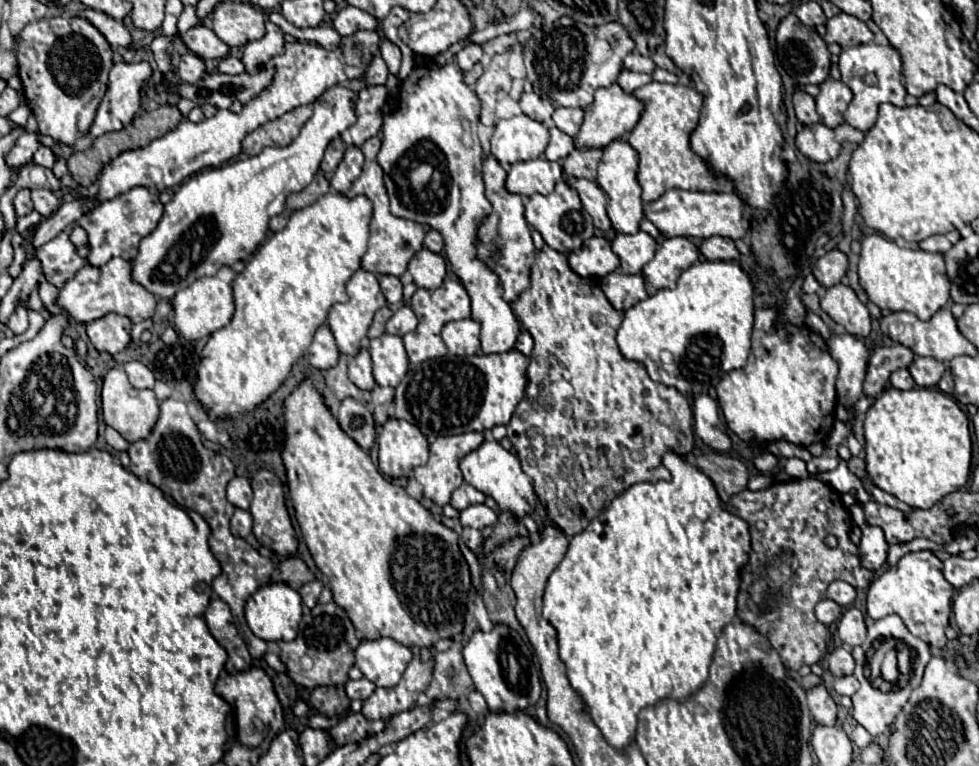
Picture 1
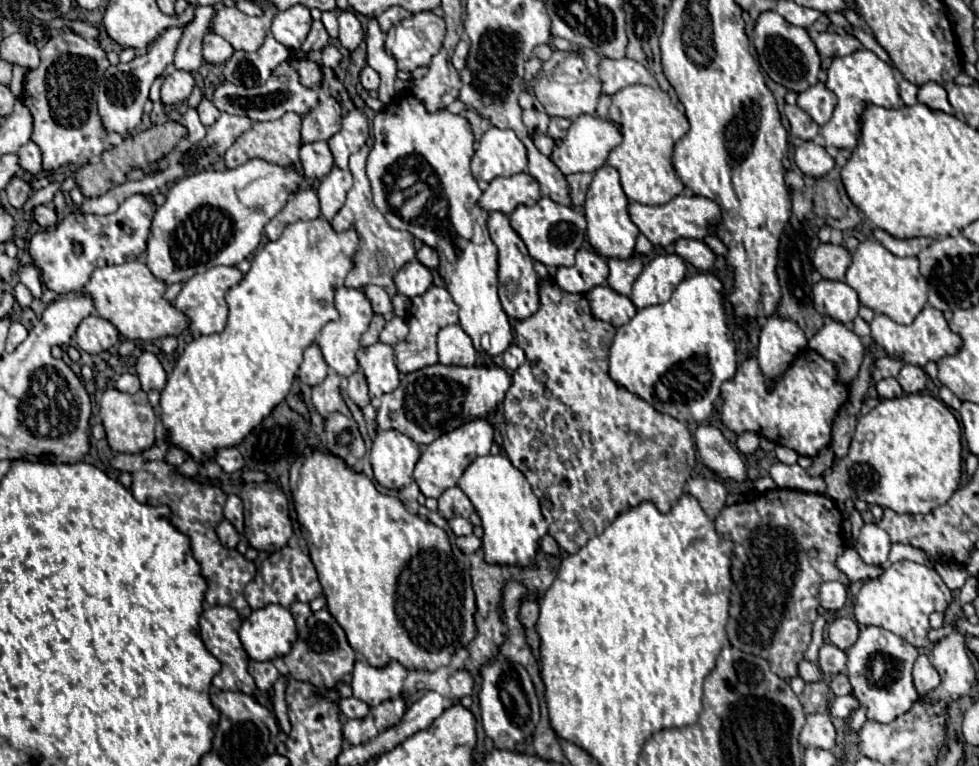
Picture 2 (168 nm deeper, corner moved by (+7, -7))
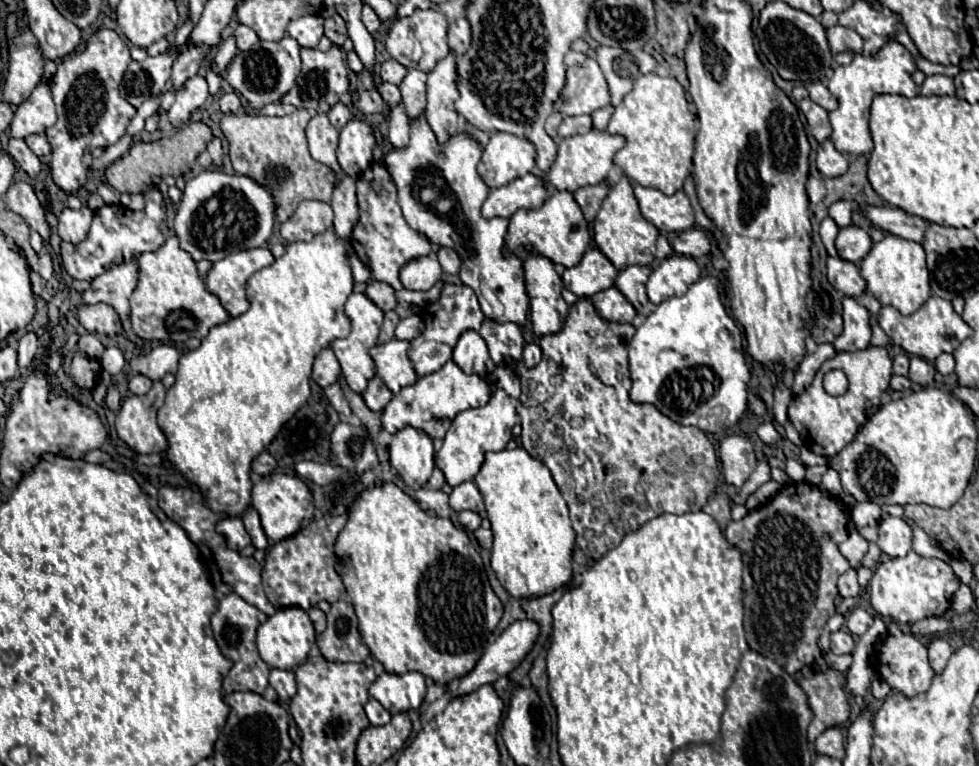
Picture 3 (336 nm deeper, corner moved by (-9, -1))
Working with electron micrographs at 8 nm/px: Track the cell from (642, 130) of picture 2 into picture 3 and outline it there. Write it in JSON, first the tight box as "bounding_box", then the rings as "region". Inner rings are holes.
{"bounding_box":[606,73,696,195],"region":[[[656,73],[636,79],[630,93],[614,109],[606,131],[622,135],[626,145],[614,155],[614,163],[636,183],[656,187],[666,195],[682,189],[684,179],[692,169],[696,117],[688,109],[682,85],[674,77],[660,77]]]}

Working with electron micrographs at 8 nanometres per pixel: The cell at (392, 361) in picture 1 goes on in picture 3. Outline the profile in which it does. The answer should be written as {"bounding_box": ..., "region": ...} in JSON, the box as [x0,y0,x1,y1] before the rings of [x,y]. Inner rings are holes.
{"bounding_box":[370,339,418,395],"region":[[[392,339],[388,343],[378,343],[370,349],[370,357],[376,365],[376,375],[386,383],[386,387],[398,395],[402,387],[418,381],[418,375],[408,359],[408,341]]]}

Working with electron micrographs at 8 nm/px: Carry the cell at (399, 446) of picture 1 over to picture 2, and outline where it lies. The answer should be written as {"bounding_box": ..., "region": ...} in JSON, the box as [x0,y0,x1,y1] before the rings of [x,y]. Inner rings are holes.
{"bounding_box":[370,429,420,489],"region":[[[396,429],[380,431],[370,449],[374,479],[386,489],[402,489],[412,481],[418,457],[420,449],[410,437]]]}

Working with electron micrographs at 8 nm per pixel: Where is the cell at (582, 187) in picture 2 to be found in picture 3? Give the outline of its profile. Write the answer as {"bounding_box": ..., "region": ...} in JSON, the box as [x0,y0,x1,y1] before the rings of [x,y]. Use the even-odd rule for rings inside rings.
{"bounding_box":[574,183,608,221],"region":[[[604,183],[600,185],[588,185],[588,187],[582,187],[574,193],[574,199],[576,203],[580,205],[584,217],[588,221],[594,221],[598,209],[600,209],[600,203],[604,201],[604,197],[608,195],[608,187]]]}

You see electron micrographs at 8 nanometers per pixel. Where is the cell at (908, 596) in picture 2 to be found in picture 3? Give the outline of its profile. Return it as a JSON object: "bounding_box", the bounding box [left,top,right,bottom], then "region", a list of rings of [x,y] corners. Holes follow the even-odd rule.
{"bounding_box":[870,551,960,625],"region":[[[908,551],[906,557],[892,557],[880,561],[870,579],[870,601],[880,617],[890,617],[902,625],[932,615],[942,615],[950,609],[952,595],[960,587],[952,567],[942,559],[926,559],[916,551]]]}

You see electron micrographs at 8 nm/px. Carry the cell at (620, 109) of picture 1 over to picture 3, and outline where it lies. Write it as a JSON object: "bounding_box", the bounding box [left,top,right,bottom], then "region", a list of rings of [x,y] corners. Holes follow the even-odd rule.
{"bounding_box":[542,131,624,193],"region":[[[590,131],[584,135],[572,135],[566,137],[560,145],[558,145],[558,157],[554,161],[554,165],[548,169],[548,173],[542,175],[544,183],[552,185],[558,191],[570,191],[574,193],[580,187],[586,185],[598,185],[606,179],[606,173],[610,171],[612,157],[614,153],[624,147],[624,137],[620,135],[610,135],[606,131]]]}

